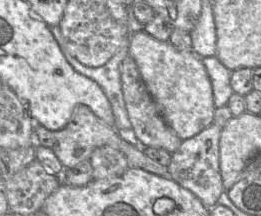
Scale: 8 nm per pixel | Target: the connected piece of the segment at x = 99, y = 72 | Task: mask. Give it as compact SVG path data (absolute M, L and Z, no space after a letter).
M49 26L49 29L53 34L66 61L73 67L75 71L94 80L105 93L111 104L115 117L114 128L117 131L121 129L132 128L123 98L120 72L122 61L127 55L129 55L128 38L127 41L119 47L117 52L108 60L107 63L101 67L94 68L81 64L76 58L69 54L59 26Z

